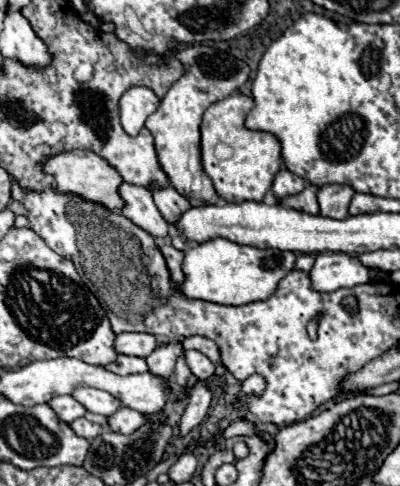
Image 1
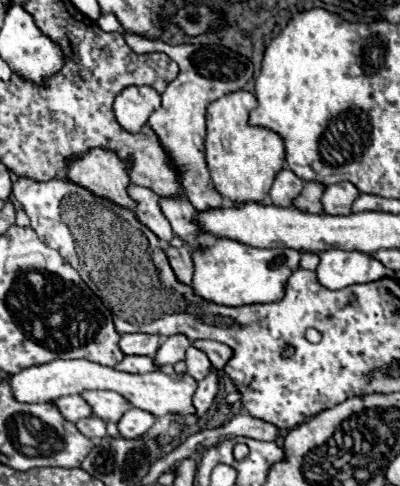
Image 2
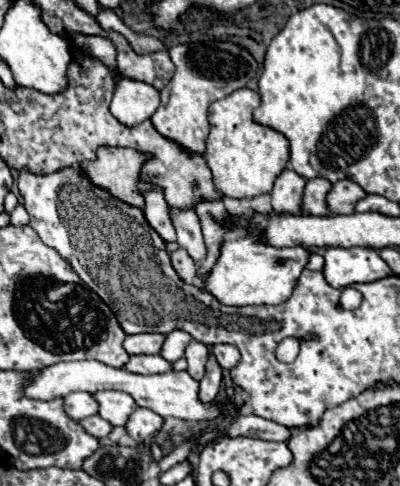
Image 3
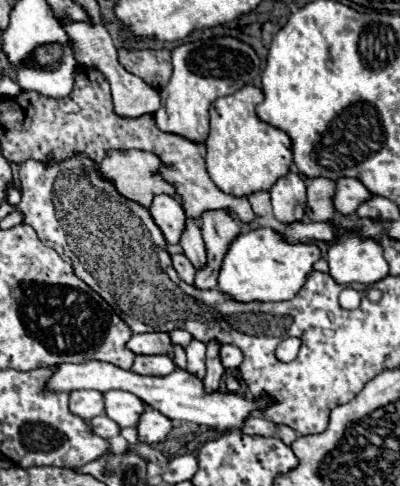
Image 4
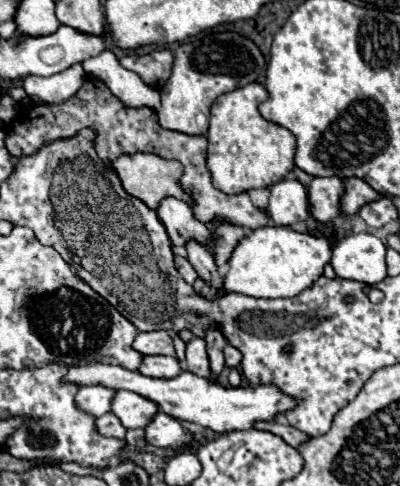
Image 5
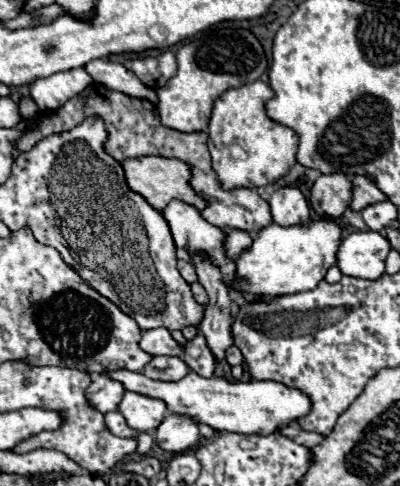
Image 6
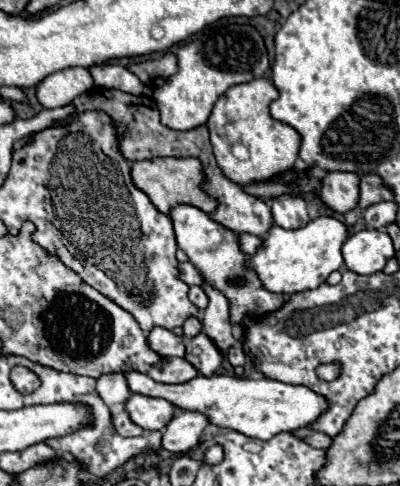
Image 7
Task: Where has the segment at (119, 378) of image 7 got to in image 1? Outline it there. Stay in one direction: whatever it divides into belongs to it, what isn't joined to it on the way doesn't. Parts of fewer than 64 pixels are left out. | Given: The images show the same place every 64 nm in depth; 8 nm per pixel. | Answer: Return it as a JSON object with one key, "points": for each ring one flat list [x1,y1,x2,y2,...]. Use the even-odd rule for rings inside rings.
{"points":[[54,396,50,402,48,402,48,406,56,412,56,416,62,420,62,422,66,422,66,424,70,424,72,420,76,420,76,418,80,418,80,416,84,416,86,414,86,408,80,404,80,402,76,402,72,396]]}

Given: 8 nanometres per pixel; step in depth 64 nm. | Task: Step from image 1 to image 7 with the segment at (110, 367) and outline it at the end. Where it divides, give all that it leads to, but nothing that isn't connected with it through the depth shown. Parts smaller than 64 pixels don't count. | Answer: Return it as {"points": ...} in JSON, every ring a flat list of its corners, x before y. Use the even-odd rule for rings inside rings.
{"points":[[164,358,148,370,148,376,156,382,180,384,180,382,190,380,192,376,198,376,198,372,184,358]]}

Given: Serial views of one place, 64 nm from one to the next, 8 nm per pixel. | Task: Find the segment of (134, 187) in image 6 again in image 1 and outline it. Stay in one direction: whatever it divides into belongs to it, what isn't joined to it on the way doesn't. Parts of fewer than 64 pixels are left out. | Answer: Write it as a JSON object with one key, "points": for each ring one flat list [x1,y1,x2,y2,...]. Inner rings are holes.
{"points":[[72,150,72,152,58,154,58,156,50,156,42,164,42,170,46,174,54,176,54,190,60,194,80,196,82,200,106,206,110,212,120,212,120,208,124,206,124,204,120,204,120,196,116,196,116,188,122,184,120,174,112,166,104,164,104,160,100,156,96,156,94,152]]}

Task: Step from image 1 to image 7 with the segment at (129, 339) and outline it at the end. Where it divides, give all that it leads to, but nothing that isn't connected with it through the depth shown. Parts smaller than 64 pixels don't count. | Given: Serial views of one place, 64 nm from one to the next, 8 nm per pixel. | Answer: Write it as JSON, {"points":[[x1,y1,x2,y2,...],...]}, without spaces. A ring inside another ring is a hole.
{"points":[[152,328,148,334,148,346,160,354,162,358,168,356,184,356,184,342,180,336,176,336,174,332,166,330,166,328]]}

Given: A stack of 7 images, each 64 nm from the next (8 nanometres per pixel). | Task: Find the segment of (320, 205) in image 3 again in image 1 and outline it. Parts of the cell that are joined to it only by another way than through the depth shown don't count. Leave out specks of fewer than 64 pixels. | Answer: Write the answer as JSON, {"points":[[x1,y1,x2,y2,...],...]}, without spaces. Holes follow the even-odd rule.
{"points":[[308,184,300,194,296,196,286,196,280,198,280,204,286,208,294,208,300,212,308,212,308,214,318,214,318,202,316,202,316,186]]}

